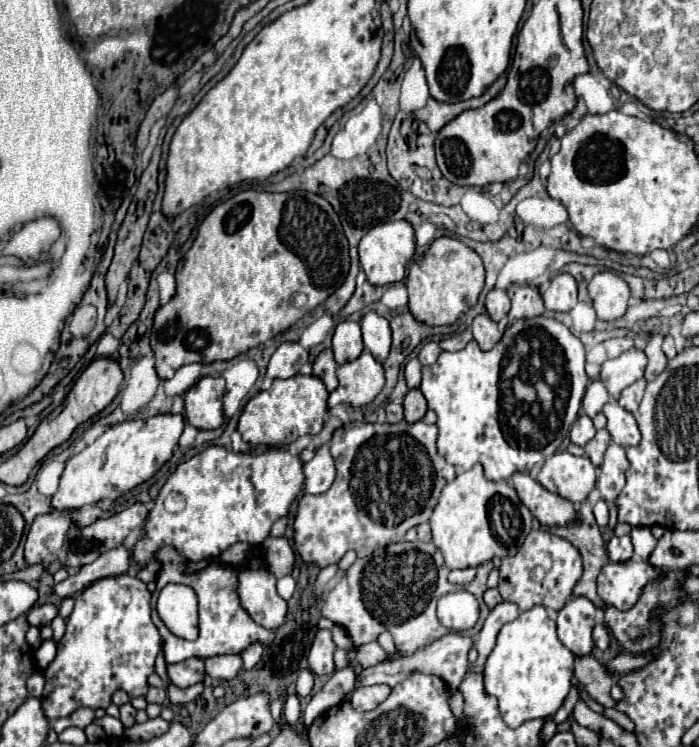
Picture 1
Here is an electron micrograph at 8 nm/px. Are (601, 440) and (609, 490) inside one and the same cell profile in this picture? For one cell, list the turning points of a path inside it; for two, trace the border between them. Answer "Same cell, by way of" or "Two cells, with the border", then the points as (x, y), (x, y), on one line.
Two cells, with the border (597, 468), (602, 464), (605, 452), (607, 451), (607, 448), (609, 447), (609, 444), (612, 441)

